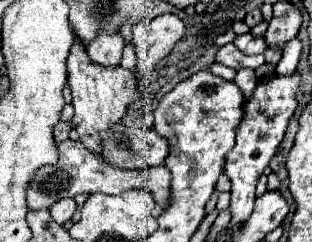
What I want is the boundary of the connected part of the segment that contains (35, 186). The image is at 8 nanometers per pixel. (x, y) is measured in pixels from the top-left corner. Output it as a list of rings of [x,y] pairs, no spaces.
[[[63,141],[59,143],[59,161],[57,165],[45,165],[41,171],[37,171],[35,181],[29,187],[29,209],[41,209],[41,207],[51,207],[55,201],[63,197],[75,197],[79,193],[105,193],[105,195],[119,195],[129,189],[145,189],[153,195],[155,203],[165,209],[171,205],[171,171],[165,165],[159,167],[147,167],[147,169],[119,169],[91,151],[83,147],[81,141]]]

